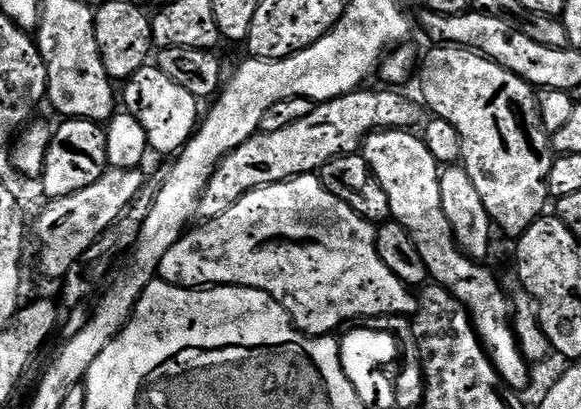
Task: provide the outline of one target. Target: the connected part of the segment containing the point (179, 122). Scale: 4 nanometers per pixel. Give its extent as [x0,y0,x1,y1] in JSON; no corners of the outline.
[124,66,200,154]

